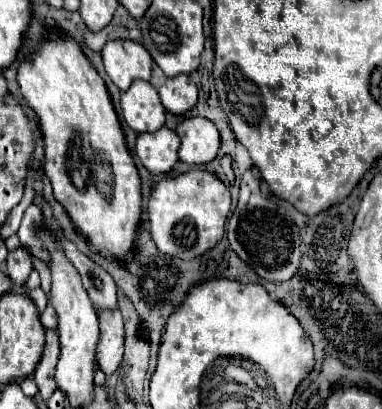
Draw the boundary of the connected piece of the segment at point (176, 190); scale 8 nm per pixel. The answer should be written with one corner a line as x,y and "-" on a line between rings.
195,171
195,173
179,173
177,177
165,177
149,193
147,215
149,215
151,239
157,245
157,249
167,255
175,255
179,259
193,259
197,255
203,255
207,249
215,247
221,241
229,209
231,209
231,193
225,187
225,183
217,179
217,175
207,171

